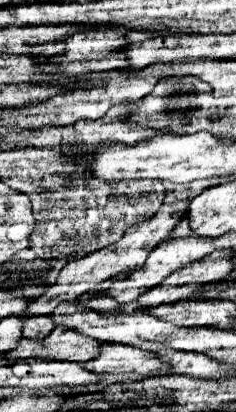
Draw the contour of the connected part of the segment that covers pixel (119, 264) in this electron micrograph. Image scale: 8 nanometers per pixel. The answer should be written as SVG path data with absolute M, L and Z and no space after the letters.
M177 202L177 204L171 204L171 206L163 204L151 218L145 218L145 220L133 224L131 228L127 228L127 232L123 234L123 238L119 242L115 242L115 244L111 244L107 248L95 250L95 252L87 254L85 258L67 262L67 266L59 272L57 282L45 294L47 298L53 298L55 302L35 302L35 300L31 300L29 302L29 308L27 308L27 316L31 316L31 314L51 314L53 308L59 302L63 302L63 300L75 300L83 292L91 292L93 290L93 284L97 284L101 280L107 280L111 276L117 276L121 272L131 272L131 270L139 268L139 264L143 264L147 260L149 252L159 242L163 242L169 236L169 232L177 226L177 222L181 220L181 216L187 212L187 206L189 206L189 202Z

